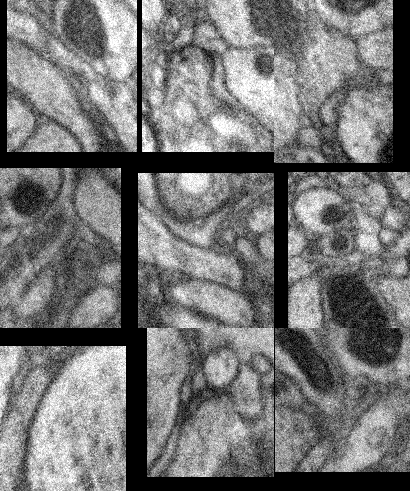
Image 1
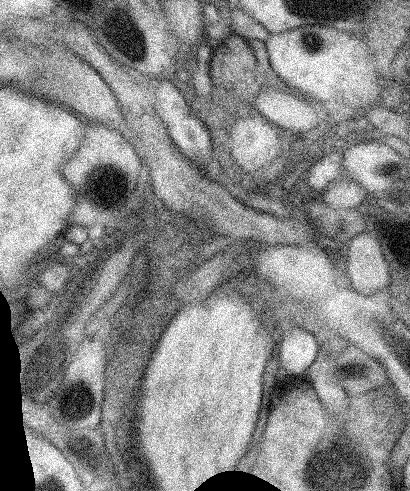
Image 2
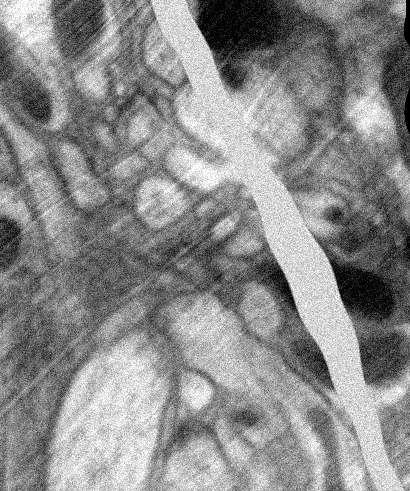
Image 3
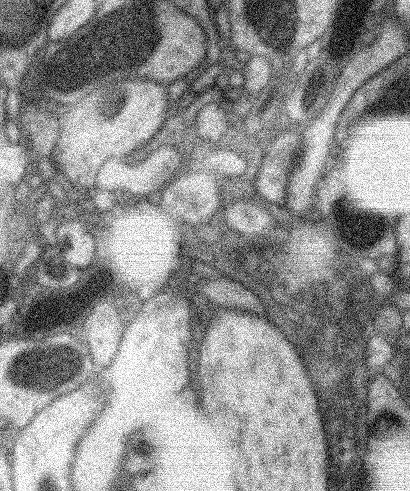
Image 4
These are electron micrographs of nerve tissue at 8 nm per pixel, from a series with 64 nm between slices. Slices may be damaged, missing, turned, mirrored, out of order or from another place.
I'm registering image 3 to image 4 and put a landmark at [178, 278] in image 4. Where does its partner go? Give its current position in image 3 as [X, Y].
[181, 282]

